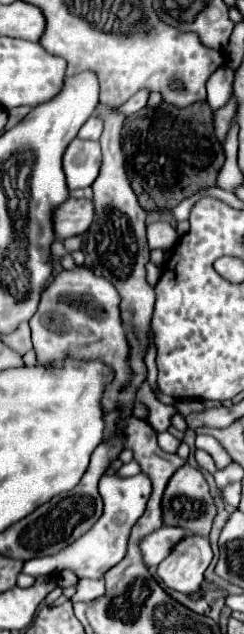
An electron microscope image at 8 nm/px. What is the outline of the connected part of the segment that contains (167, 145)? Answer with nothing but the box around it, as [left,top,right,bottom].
[122,101,224,211]

